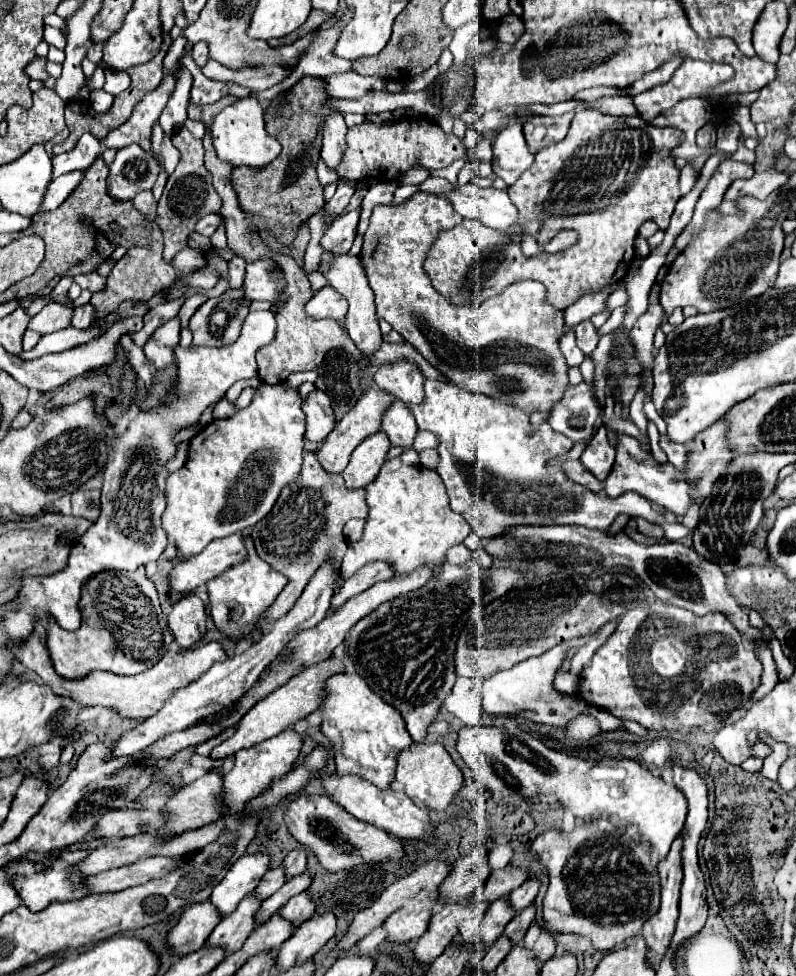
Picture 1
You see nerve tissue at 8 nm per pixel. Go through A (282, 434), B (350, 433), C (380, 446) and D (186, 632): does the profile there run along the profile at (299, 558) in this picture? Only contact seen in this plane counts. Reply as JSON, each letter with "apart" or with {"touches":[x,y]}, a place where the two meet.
{"A":{"touches":[278,495]},"B":{"touches":[323,466]},"C":{"touches":[346,485]},"D":"apart"}

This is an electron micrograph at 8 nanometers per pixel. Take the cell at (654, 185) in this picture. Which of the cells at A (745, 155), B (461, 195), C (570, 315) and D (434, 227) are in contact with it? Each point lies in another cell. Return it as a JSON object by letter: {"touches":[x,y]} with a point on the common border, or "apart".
{"A":"apart","B":{"touches":[497,228]},"C":{"touches":[579,299]},"D":{"touches":[486,299]}}

